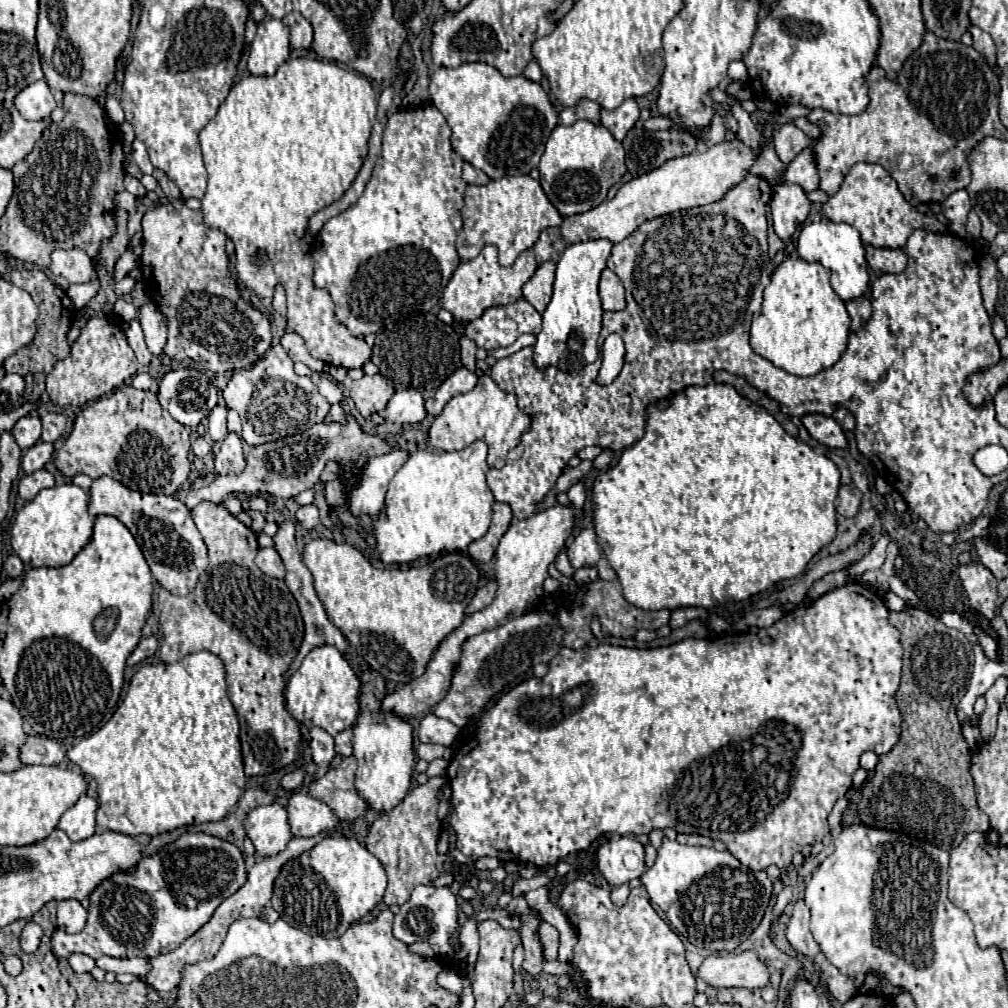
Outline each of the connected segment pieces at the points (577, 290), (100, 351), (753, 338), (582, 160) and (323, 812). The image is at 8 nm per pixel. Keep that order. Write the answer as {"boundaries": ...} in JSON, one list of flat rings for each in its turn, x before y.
{"boundaries":[[[594,239,570,245,558,261,555,271,554,293,542,315,542,331,536,337,534,361,538,367,556,365,562,371,576,371,598,359,598,333,602,329,602,299,596,293,600,273,606,269,614,243,608,239]],[[90,319,82,327,68,359,56,363,56,367,46,377,46,393,52,403,60,407,82,407,88,401,110,393,118,385,130,383,138,365,134,351,128,347,120,327,120,323,110,319]],[[786,257,764,289,760,317,752,321,750,329,750,345,776,367,808,377,832,367,842,357,848,347,850,323,844,301,830,285,830,271,818,261,808,263,800,257]],[[584,119,570,127,558,125,546,141,546,151,540,159,538,171,544,193,564,217,586,213,600,205,606,199,608,189,626,173,624,149,622,143,618,143,600,123]],[[294,793,286,811,294,837,316,837,320,831,332,831,338,823,326,803,320,803,306,793]]]}

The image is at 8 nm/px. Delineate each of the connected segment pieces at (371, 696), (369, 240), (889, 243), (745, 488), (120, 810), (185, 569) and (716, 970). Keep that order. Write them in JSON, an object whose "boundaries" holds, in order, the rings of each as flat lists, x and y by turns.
{"boundaries":[[[366,667,360,671,360,713,358,719,352,727,354,737,352,737,352,745,354,745,354,757,358,761,358,771,356,771,356,789,358,793,366,799,366,803,378,811,388,811,388,807,396,807,396,803,400,803,400,799,404,799,404,795,410,789,410,779,414,773,414,745,412,745,412,725,410,721,398,717,392,711,384,711,382,699,388,695,388,687,386,687,386,679,376,673,374,669]],[[422,105,418,109,400,109,398,113,394,113,386,127,384,127,384,141,382,141,382,151,378,155,372,179,368,181,362,197,356,201,356,205,352,205,348,211,332,217,330,221,324,223,320,235,316,235,316,243,312,247,312,261,314,261,314,285,320,289,326,289,334,301,334,313,338,317,338,321,342,325,346,325,350,329,350,333,354,337,366,337,366,335,378,335,386,323,390,323,390,317,396,317,396,311,400,311,400,305,404,305,404,301,408,299,410,303,416,305,418,311,430,311,442,297,442,289,446,287,446,283,450,281,452,273,458,267,458,253,454,247,456,235,462,227,462,217,460,217,460,209,464,207,464,189,466,183,460,177,462,175,462,163,464,159,452,149,450,145,450,127,446,123,446,119,440,115,440,111,434,105]],[[856,163,850,169,850,173,846,175,840,191,824,203,822,213,824,213,824,217,828,217,834,223,852,225,860,233,862,243,874,245,874,247,900,249,900,247,904,247,906,239,916,229,924,229,924,231,932,231,932,233,946,231,946,225,940,223,936,217,918,213,916,207,912,207,904,199,896,181,892,179,892,175,884,167,874,165,874,163]],[[708,383,708,385,704,385,704,387,688,387,688,389,684,389,684,391,676,393,676,395,672,395,670,399,664,399,664,401,652,405,652,407,648,409,648,423,646,423,646,433,644,433,644,437,642,437,640,441,636,441,630,449,624,449,624,453,622,453,622,457,620,457,620,461,618,461,616,467,612,467,610,471,606,471,606,473,602,473,600,477,596,477,596,481,594,481,594,503,596,503,596,507,594,507,595,532,596,535,598,535,598,541,600,541,602,549,604,549,606,559,610,561,610,565,614,567,614,571,616,571,620,583,622,583,624,599,628,599,628,603,632,603,634,607,640,607,640,609,678,609,678,607,704,607,704,609,708,609,708,607,714,607,714,605,722,605,730,599,734,601,744,601,747,600,748,597,760,593,760,591,770,589,774,583,778,583,778,581,782,581,782,579,800,577,800,575,804,573,806,565,810,563,810,559,812,559,822,547,826,547,826,545,830,545,830,543,834,541,834,537,836,537,836,507,834,507,832,503,834,503,834,499,836,499,836,495,838,495,838,489,840,489,840,471,838,471,836,463,830,461,826,455,816,455,812,447,808,447,806,443,802,443,802,441,798,441,798,439,794,439,792,435,788,435,788,433,782,429,782,425,780,425,766,409,764,409,764,417,762,417,760,413,762,413,762,407,756,405,756,403,752,403,752,401,746,399,744,395,740,395,732,385]],[[198,651,198,653,190,653,186,655,182,661,176,663,154,663,154,665,142,665,132,681,130,681,130,689,124,697,124,701,120,703,120,707,116,709,116,713,112,715,112,719,100,727,96,733,92,733,90,737,82,739,78,745,74,745,68,751,68,759,72,763,76,763,84,775,92,777,98,783,98,799,100,799,100,807,96,813,96,823,104,829,116,831,116,833,126,833,130,837,136,835,160,835,166,831,174,831,178,827,186,827,186,825,200,825,200,823,210,823,210,821,222,821,230,809,238,803,238,797,244,791,246,785,246,777,244,777,244,765,242,765,242,753,240,753,240,739,238,739,238,717,236,711,226,695,226,669,220,657,216,657,210,651]],[[104,477,92,483,88,513,92,517,112,515,122,521,140,545,158,585,170,591,172,595,188,595,196,587,198,577,208,567,206,545,200,533,196,531,196,525,190,517,190,509,176,497,132,491,116,483,114,479]],[[756,951,706,957,698,973,708,985,716,989,722,987,758,989,770,983,770,971]]]}

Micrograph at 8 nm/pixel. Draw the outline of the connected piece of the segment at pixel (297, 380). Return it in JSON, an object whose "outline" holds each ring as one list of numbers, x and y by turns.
{"outline":[[282,345,270,347,266,357,258,359,250,369,234,373,222,395,228,409,238,411,244,425,240,437,248,445,260,445,302,433,312,425,322,423,330,411,328,399,320,395,314,381,310,377,298,377,294,373,292,359]]}

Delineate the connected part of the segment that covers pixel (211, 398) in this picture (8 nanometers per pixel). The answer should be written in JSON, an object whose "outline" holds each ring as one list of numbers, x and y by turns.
{"outline":[[174,369,158,381,160,405,186,427,196,427,214,409,216,399,216,387,198,369]]}

